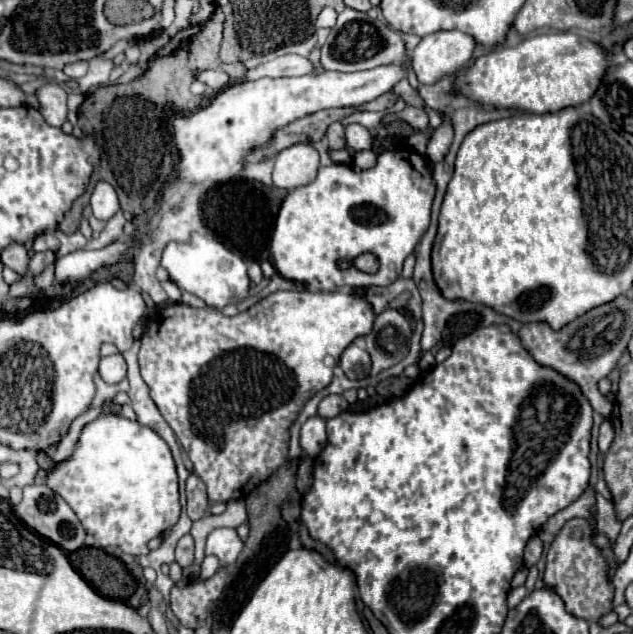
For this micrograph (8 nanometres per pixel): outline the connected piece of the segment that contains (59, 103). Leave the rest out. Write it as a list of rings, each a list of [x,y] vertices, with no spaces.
[[[43,84],[37,90],[37,98],[41,102],[41,116],[47,124],[61,128],[67,120],[67,92],[57,84]]]

